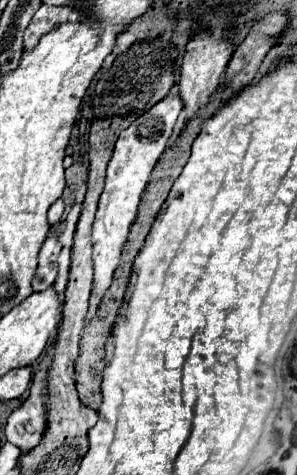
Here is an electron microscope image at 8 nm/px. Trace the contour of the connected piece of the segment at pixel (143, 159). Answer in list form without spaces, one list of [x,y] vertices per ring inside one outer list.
[[[169,94],[161,102],[157,102],[149,112],[139,116],[129,128],[125,128],[115,144],[113,158],[107,168],[107,180],[105,190],[99,200],[99,210],[95,214],[93,222],[93,262],[95,262],[95,282],[91,292],[91,304],[89,314],[93,314],[101,302],[101,296],[111,284],[113,272],[119,264],[121,248],[125,244],[125,236],[129,234],[129,228],[137,216],[137,204],[141,200],[141,194],[149,182],[149,174],[153,166],[157,164],[159,156],[163,154],[167,140],[173,132],[173,124],[177,122],[179,114],[183,110],[183,102],[179,94]]]

